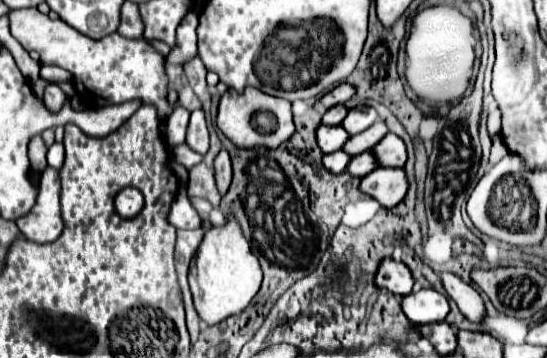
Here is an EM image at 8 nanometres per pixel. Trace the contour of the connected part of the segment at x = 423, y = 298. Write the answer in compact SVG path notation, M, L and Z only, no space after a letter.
M428 288L406 294L402 298L402 312L408 316L412 324L432 324L442 322L450 312L450 306L446 296Z

